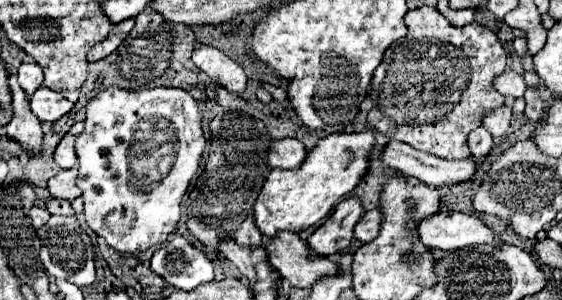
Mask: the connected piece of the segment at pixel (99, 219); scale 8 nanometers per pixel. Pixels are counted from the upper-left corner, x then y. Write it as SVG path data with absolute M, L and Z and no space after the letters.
M110 86L104 92L100 92L94 100L88 102L88 106L86 106L86 122L84 124L86 124L84 126L84 132L76 140L78 172L80 172L76 184L82 190L84 216L86 216L88 226L98 236L102 236L114 250L126 252L126 254L140 254L140 252L146 252L152 246L164 244L170 238L170 234L174 232L174 228L176 228L176 224L180 220L180 202L182 202L182 196L186 194L186 188L188 188L192 176L198 172L200 158L202 158L202 152L206 148L206 140L204 140L204 134L202 134L202 114L200 114L198 102L186 90L182 90L182 88L150 88L150 90L128 92L128 90Z

